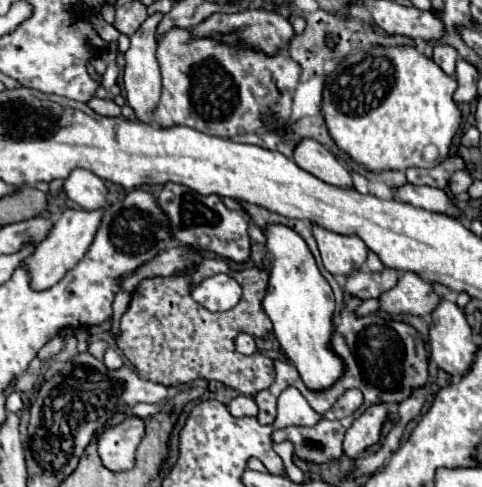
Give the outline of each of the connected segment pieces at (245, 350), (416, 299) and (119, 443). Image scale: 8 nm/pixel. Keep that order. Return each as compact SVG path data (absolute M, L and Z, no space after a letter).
M239 334L235 338L235 346L237 346L237 352L241 352L241 354L253 354L255 352L255 340L249 334Z
M403 272L397 286L381 294L381 308L391 314L429 316L439 302L441 298L435 294L433 284L415 272Z
M132 417L97 434L99 456L109 470L127 470L135 462L135 450L145 434L145 424L140 418Z

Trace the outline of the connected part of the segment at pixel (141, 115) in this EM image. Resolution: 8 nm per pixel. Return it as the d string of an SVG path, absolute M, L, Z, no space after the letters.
M161 12L151 14L139 26L139 30L131 36L131 46L125 52L125 62L127 62L125 72L123 72L125 98L127 98L127 104L135 110L135 114L141 122L151 122L149 112L155 110L155 106L159 102L159 94L161 94L161 70L159 70L159 62L155 58L155 52L157 52L157 26L159 26L161 18L163 18Z

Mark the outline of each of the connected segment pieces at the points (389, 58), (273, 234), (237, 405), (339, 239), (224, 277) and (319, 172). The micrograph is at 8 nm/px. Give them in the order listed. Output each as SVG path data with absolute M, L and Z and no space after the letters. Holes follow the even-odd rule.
M373 46L347 56L335 72L325 76L323 116L335 144L367 170L407 170L411 166L431 168L449 154L451 140L461 126L463 114L453 100L455 90L455 76L445 74L433 58L427 58L415 46ZM429 144L439 152L435 162L425 162L423 158L423 150Z
M273 224L265 230L265 238L265 248L275 256L269 272L267 296L263 298L263 308L273 322L273 334L287 360L297 368L303 384L313 392L327 390L345 374L347 368L343 358L331 348L335 312L333 290L321 276L313 254L297 232L287 226Z
M239 395L228 405L229 412L233 416L257 416L259 408L255 400L250 396Z
M313 224L311 228L319 252L321 252L321 260L323 266L331 272L331 274L353 274L357 272L367 258L367 246L359 236L343 236L343 234L335 234L331 230L325 230L317 224Z
M215 274L205 278L195 290L193 300L211 312L231 310L241 300L241 284L229 274Z
M303 138L295 150L293 160L299 168L317 176L319 180L333 186L353 186L351 174L339 164L339 160L317 140Z

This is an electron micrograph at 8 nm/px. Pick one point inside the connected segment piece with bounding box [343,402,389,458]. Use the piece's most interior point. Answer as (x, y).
(365, 431)

